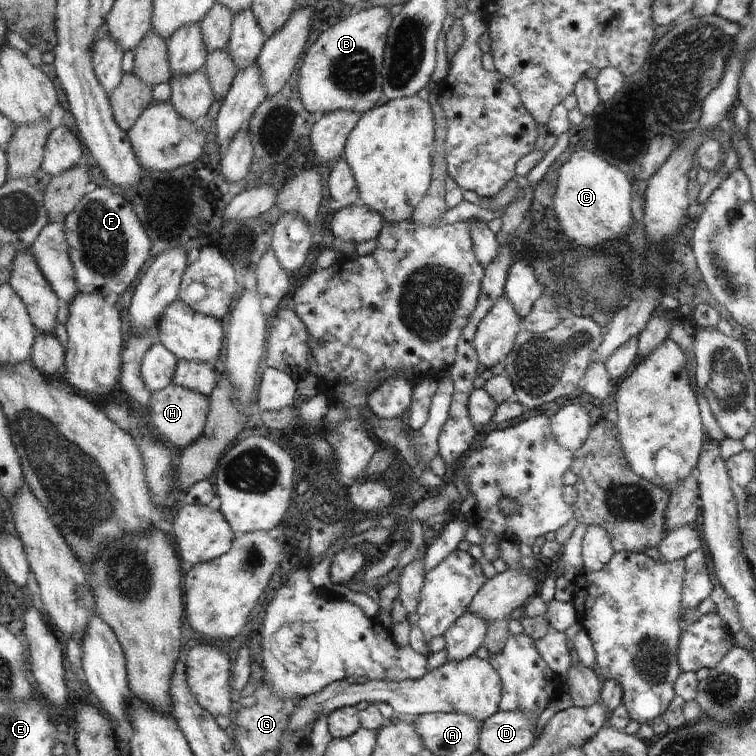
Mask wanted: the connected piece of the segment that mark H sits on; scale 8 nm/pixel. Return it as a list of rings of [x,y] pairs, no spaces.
[[[171,384],[161,391],[152,393],[148,413],[155,430],[159,430],[164,440],[175,444],[176,448],[184,449],[189,444],[197,442],[204,433],[210,415],[210,400],[201,392]]]

